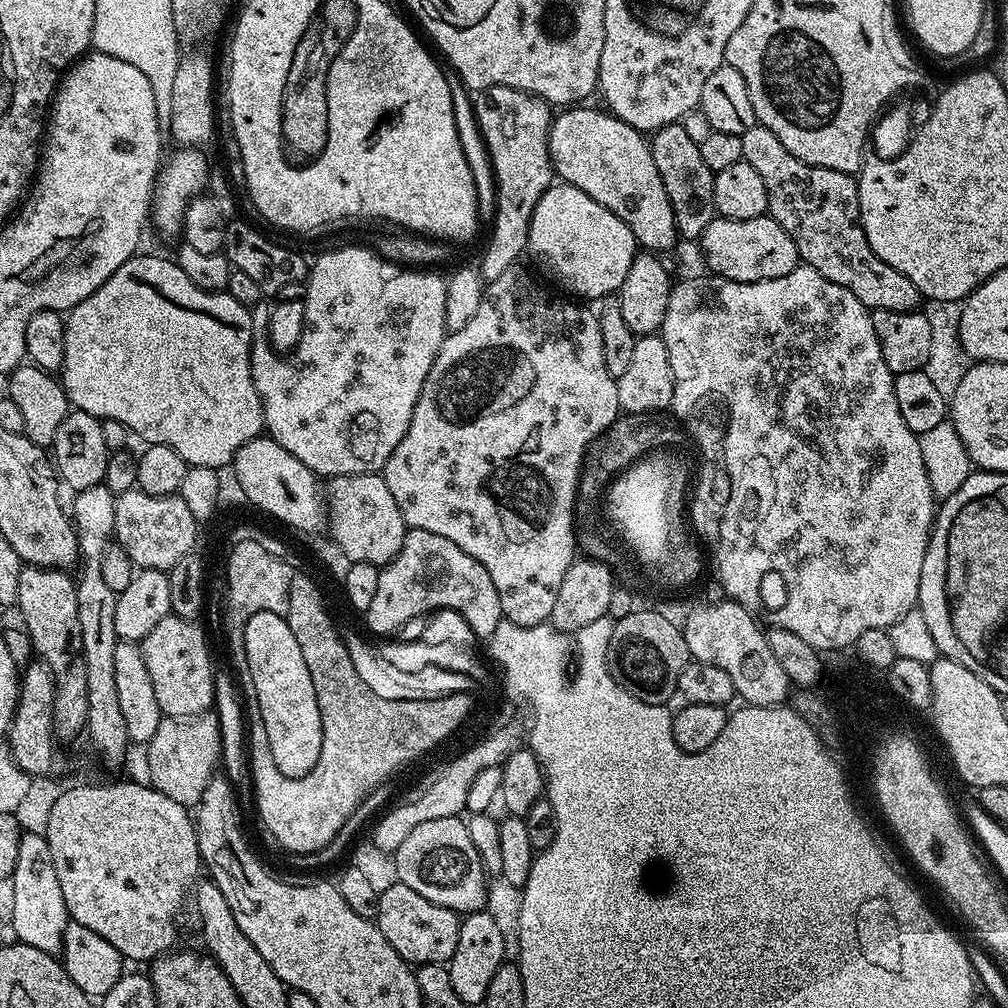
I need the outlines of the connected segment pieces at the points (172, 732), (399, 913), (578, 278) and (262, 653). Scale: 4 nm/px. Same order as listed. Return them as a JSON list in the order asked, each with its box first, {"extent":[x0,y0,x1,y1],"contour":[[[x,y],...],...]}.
[{"extent":[147,710,222,808],"contour":[[[209,710],[195,720],[180,721],[172,717],[161,719],[158,730],[147,743],[150,763],[150,786],[187,808],[200,802],[202,791],[211,780],[214,766],[222,756],[220,720]]]},{"extent":[374,883,461,965],"contour":[[[396,883],[377,898],[377,912],[374,923],[382,930],[386,942],[398,950],[398,954],[409,964],[447,965],[454,954],[454,946],[458,946],[458,930],[461,917],[448,908],[430,902],[430,898],[422,898],[410,886]]]},{"extent":[527,182,638,302],"contour":[[[556,182],[534,206],[527,251],[533,252],[573,292],[573,297],[596,302],[619,293],[622,282],[630,277],[630,262],[634,262],[638,245],[622,218],[594,202],[590,194]]]},{"extent":[244,612,322,778],"contour":[[[259,612],[246,622],[244,641],[246,662],[250,662],[250,678],[254,678],[254,694],[258,694],[258,710],[262,710],[262,721],[270,740],[274,766],[278,766],[278,770],[290,778],[310,774],[322,750],[322,718],[318,710],[316,687],[314,682],[310,682],[310,670],[306,670],[302,649],[294,639],[294,630],[290,630],[287,619],[281,613]]]}]

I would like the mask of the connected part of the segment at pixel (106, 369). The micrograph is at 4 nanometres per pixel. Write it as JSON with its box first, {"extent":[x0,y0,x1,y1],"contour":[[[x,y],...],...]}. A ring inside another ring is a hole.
{"extent":[62,254,265,469],"contour":[[[143,254],[131,256],[122,266],[118,266],[118,270],[114,270],[114,274],[110,274],[110,278],[106,278],[106,282],[102,282],[102,286],[98,286],[98,290],[94,290],[94,294],[90,294],[90,298],[78,302],[78,306],[70,309],[64,321],[64,337],[66,338],[66,350],[64,351],[62,383],[69,405],[73,409],[96,417],[99,421],[122,422],[122,426],[126,426],[129,433],[136,435],[137,432],[144,439],[145,445],[170,446],[170,450],[179,454],[185,464],[191,467],[227,469],[236,456],[236,451],[265,431],[262,402],[254,386],[250,366],[252,312],[249,305],[238,302],[226,290],[207,292],[194,286],[194,282],[190,282],[190,278],[182,274],[175,259],[163,260],[160,256],[143,256]]]}

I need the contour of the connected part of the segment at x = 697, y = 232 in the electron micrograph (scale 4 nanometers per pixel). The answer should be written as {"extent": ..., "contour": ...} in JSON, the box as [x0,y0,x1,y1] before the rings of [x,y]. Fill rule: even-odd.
{"extent":[650,122,717,242],"contour":[[[677,122],[658,129],[651,137],[650,147],[654,166],[658,166],[658,174],[662,174],[662,186],[666,186],[666,198],[670,198],[670,206],[674,210],[676,231],[683,239],[685,236],[696,242],[717,215],[714,206],[714,173],[710,166],[706,166],[706,162],[702,162],[697,137],[692,137],[684,126]]]}

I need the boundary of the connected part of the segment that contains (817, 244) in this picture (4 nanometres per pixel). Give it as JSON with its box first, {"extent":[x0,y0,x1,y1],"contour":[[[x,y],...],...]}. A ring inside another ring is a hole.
{"extent":[740,122,921,312],"contour":[[[758,122],[740,137],[743,160],[754,166],[754,171],[766,185],[767,215],[790,234],[807,267],[818,270],[822,278],[830,278],[830,282],[838,282],[838,286],[850,290],[858,302],[870,310],[914,312],[921,307],[918,286],[914,286],[906,274],[898,274],[894,266],[882,262],[870,246],[864,227],[860,225],[860,185],[855,175],[794,158],[794,154],[790,154],[790,150],[786,150],[786,146]]]}

